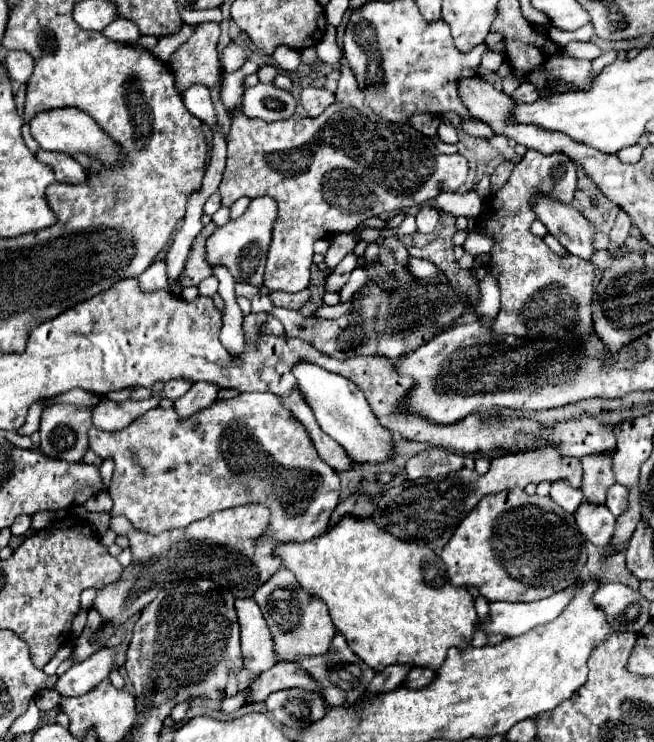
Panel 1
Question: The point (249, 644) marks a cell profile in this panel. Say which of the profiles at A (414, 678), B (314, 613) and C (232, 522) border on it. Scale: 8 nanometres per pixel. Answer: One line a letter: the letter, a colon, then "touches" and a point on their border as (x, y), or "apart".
A: apart
B: touches (265, 622)
C: touches (243, 597)

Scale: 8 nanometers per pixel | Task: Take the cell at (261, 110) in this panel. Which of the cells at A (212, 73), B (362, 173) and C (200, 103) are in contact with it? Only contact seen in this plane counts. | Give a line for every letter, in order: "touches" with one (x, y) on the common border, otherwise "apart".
A: apart
B: touches (264, 120)
C: apart

